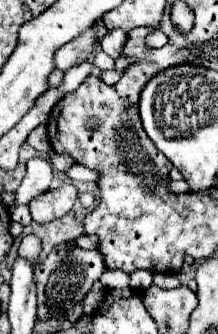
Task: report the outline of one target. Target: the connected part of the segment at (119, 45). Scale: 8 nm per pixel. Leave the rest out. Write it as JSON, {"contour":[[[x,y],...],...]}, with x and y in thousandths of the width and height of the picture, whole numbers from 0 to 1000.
{"contour":[[[514,87],[468,111],[459,141],[486,165],[505,165],[514,177],[541,177],[560,147],[569,147],[569,129],[578,129],[578,99],[550,93],[550,87]]]}

